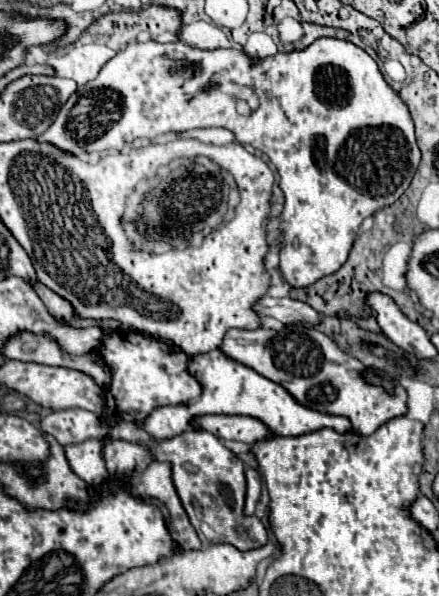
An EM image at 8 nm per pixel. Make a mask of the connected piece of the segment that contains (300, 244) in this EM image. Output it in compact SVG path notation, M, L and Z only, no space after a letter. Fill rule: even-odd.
M330 37L316 39L312 45L308 45L302 51L276 53L276 55L270 55L266 59L256 59L256 61L244 49L236 49L236 47L230 47L230 49L196 49L196 47L190 47L190 45L182 43L182 41L174 41L174 43L158 43L158 41L128 43L122 51L118 51L102 67L102 71L100 71L100 75L96 79L92 79L86 85L76 89L76 93L60 109L56 121L50 125L50 129L46 133L42 133L38 137L38 141L50 141L50 143L54 143L56 147L60 147L64 151L80 155L80 149L84 149L86 153L90 153L90 151L104 151L104 149L122 149L124 141L154 139L154 137L158 137L162 133L170 133L170 131L178 133L178 131L196 129L196 127L224 127L224 129L230 129L242 145L250 145L254 149L260 149L276 165L276 169L280 173L280 189L284 191L284 197L286 197L286 203L284 203L284 209L282 209L282 215L280 215L282 217L280 231L282 231L282 235L286 239L286 247L280 251L280 271L284 273L284 279L292 287L308 287L308 285L316 283L318 279L338 271L338 267L342 267L342 263L348 259L348 253L350 253L352 243L354 243L354 239L358 235L360 223L368 215L380 211L382 207L392 205L410 187L410 181L412 181L412 177L414 177L414 173L418 169L418 163L420 163L420 149L416 145L414 123L412 123L412 117L408 113L408 107L394 93L394 89L384 81L376 61L364 49L356 47L354 43L340 41L340 39L330 39ZM314 81L316 81L316 119L314 119Z

